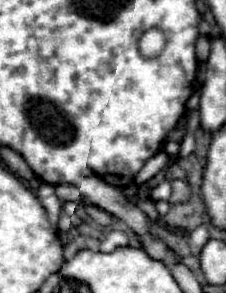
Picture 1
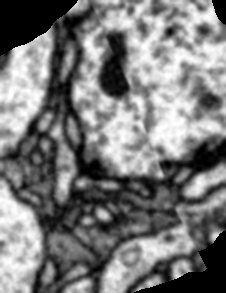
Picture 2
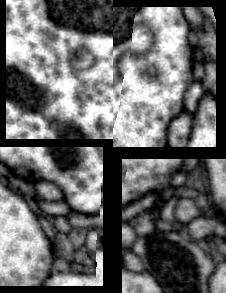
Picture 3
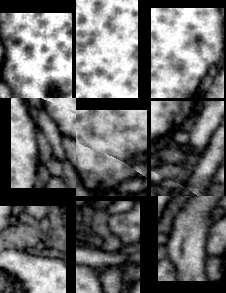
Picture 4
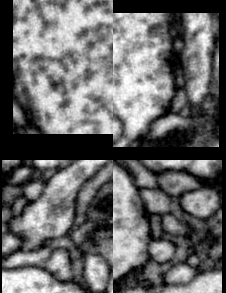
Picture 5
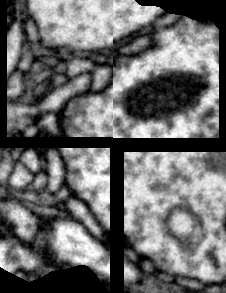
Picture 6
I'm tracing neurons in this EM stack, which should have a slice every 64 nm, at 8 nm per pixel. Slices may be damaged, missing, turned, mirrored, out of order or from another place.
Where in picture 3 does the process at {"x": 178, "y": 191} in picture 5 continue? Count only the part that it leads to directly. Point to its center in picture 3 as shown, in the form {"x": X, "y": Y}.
{"x": 48, "y": 191}

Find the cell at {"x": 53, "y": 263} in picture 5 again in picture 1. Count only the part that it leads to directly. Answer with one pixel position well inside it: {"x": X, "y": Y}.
{"x": 191, "y": 287}

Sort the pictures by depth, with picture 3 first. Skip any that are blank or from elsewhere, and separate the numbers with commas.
3, 6, 1, 2, 4, 5

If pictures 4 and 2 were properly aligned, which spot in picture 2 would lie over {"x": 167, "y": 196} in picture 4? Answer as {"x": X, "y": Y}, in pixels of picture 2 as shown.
{"x": 128, "y": 224}

